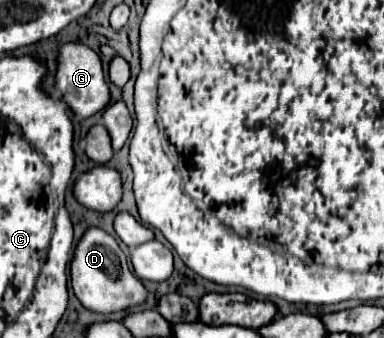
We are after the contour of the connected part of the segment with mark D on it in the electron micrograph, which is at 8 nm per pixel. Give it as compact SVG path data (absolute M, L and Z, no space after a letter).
M88 227L74 247L74 257L70 261L70 283L74 295L86 309L96 313L112 313L146 299L146 289L142 281L134 275L126 255L118 247L116 239L100 227Z

